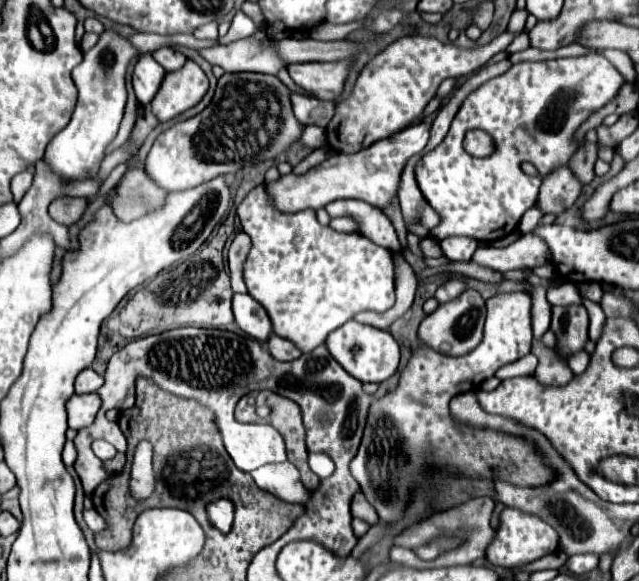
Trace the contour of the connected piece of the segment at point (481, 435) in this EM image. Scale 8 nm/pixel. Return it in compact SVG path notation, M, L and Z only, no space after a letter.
M525 292L493 296L487 300L485 334L475 350L451 358L421 346L413 352L403 370L399 386L381 400L373 398L361 448L351 462L351 474L383 522L401 516L415 474L423 464L447 464L463 474L487 478L493 478L497 472L517 486L547 484L553 478L553 472L537 460L537 454L525 440L493 430L469 430L449 414L449 400L453 396L479 388L483 380L497 372L497 368L529 354L531 344L531 296L525 296Z

